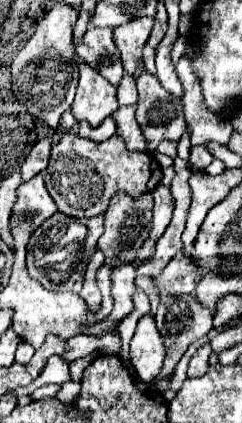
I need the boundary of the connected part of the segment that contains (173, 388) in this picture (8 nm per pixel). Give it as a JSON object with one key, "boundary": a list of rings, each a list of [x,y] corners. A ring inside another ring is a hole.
{"boundary":[[[185,355],[181,357],[181,361],[177,363],[177,367],[175,367],[175,373],[173,373],[173,377],[171,377],[171,383],[169,383],[169,387],[167,387],[167,391],[163,393],[163,399],[165,401],[171,401],[171,397],[177,393],[177,387],[181,387],[181,383],[187,379],[187,361],[185,361]]]}

